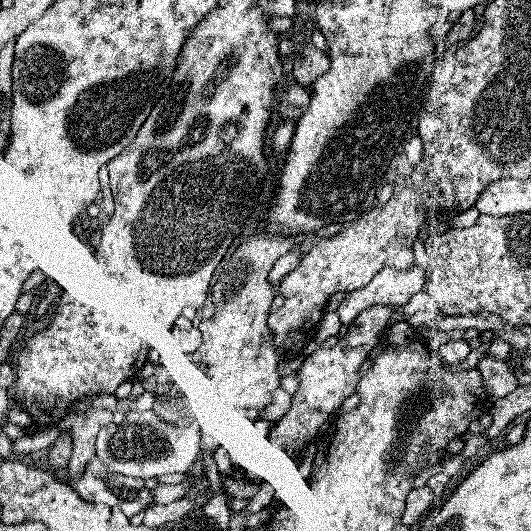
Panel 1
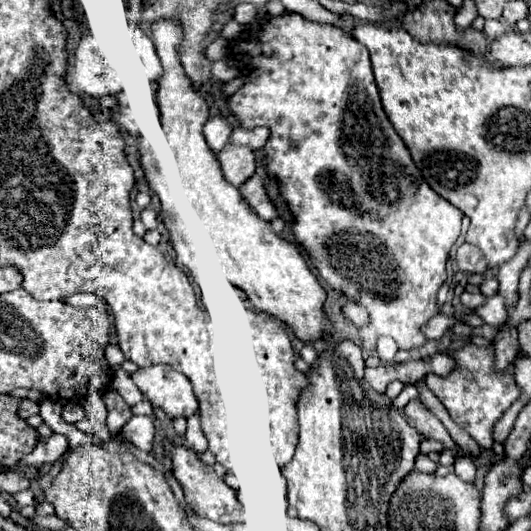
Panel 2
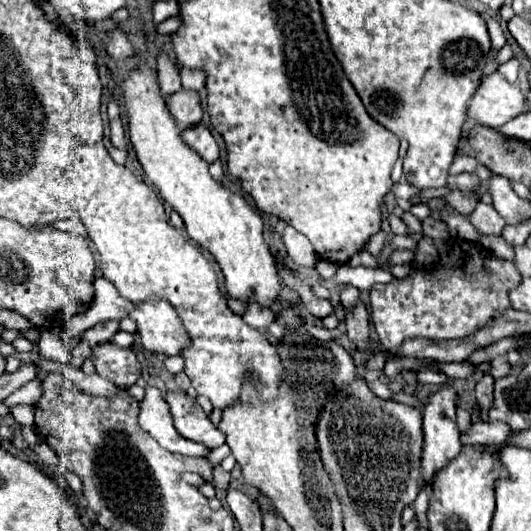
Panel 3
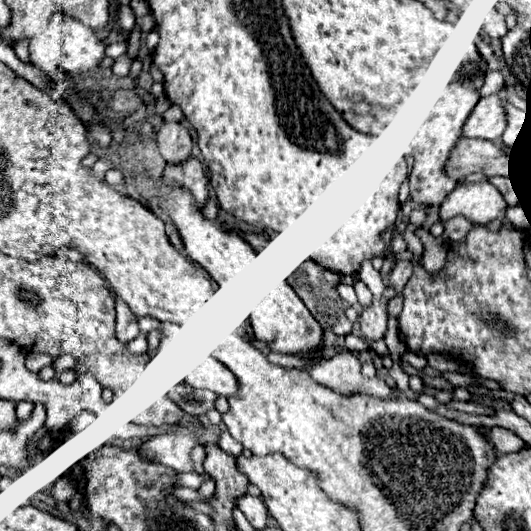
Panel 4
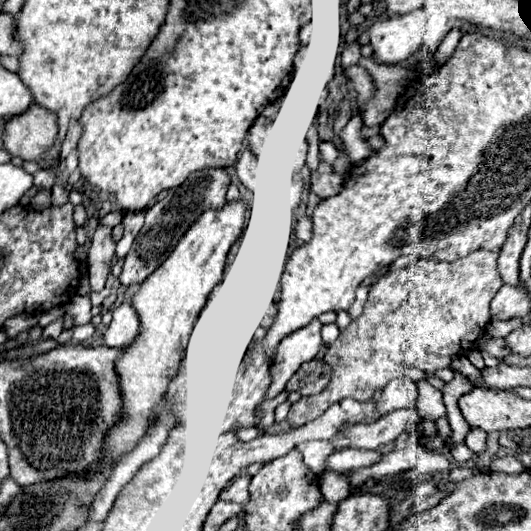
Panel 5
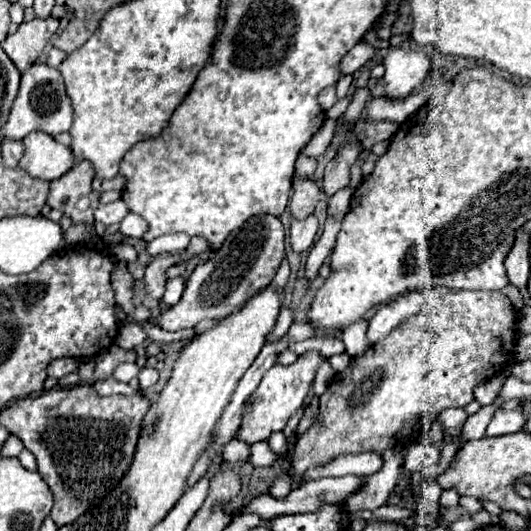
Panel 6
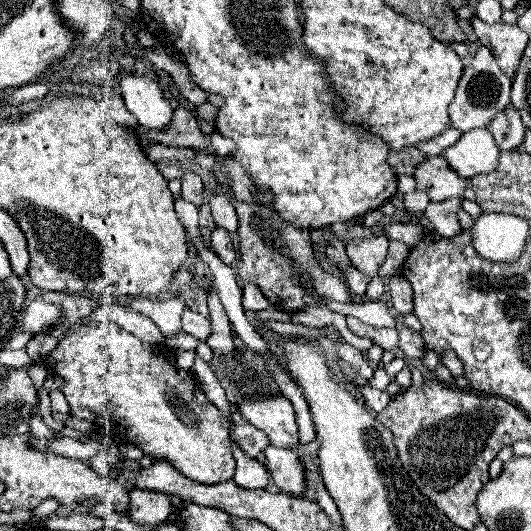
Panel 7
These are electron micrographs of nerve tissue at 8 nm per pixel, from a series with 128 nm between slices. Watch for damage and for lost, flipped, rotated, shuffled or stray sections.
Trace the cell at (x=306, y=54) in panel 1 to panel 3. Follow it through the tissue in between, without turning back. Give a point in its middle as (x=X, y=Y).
(x=184, y=107)

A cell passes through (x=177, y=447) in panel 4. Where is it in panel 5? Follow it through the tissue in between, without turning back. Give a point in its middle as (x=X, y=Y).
(x=385, y=431)

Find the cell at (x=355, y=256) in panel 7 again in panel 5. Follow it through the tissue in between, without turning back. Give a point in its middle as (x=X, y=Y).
(x=100, y=254)

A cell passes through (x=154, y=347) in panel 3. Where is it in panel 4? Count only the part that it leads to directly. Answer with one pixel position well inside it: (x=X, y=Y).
(x=203, y=372)

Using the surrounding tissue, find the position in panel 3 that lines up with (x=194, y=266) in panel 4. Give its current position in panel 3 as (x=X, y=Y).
(x=194, y=251)

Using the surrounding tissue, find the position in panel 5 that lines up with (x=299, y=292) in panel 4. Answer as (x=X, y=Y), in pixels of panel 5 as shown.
(x=170, y=239)

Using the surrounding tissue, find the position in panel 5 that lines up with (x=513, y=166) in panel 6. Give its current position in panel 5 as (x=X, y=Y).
(x=519, y=134)

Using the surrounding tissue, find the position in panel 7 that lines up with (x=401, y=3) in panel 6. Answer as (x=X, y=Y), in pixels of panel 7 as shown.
(x=141, y=6)

